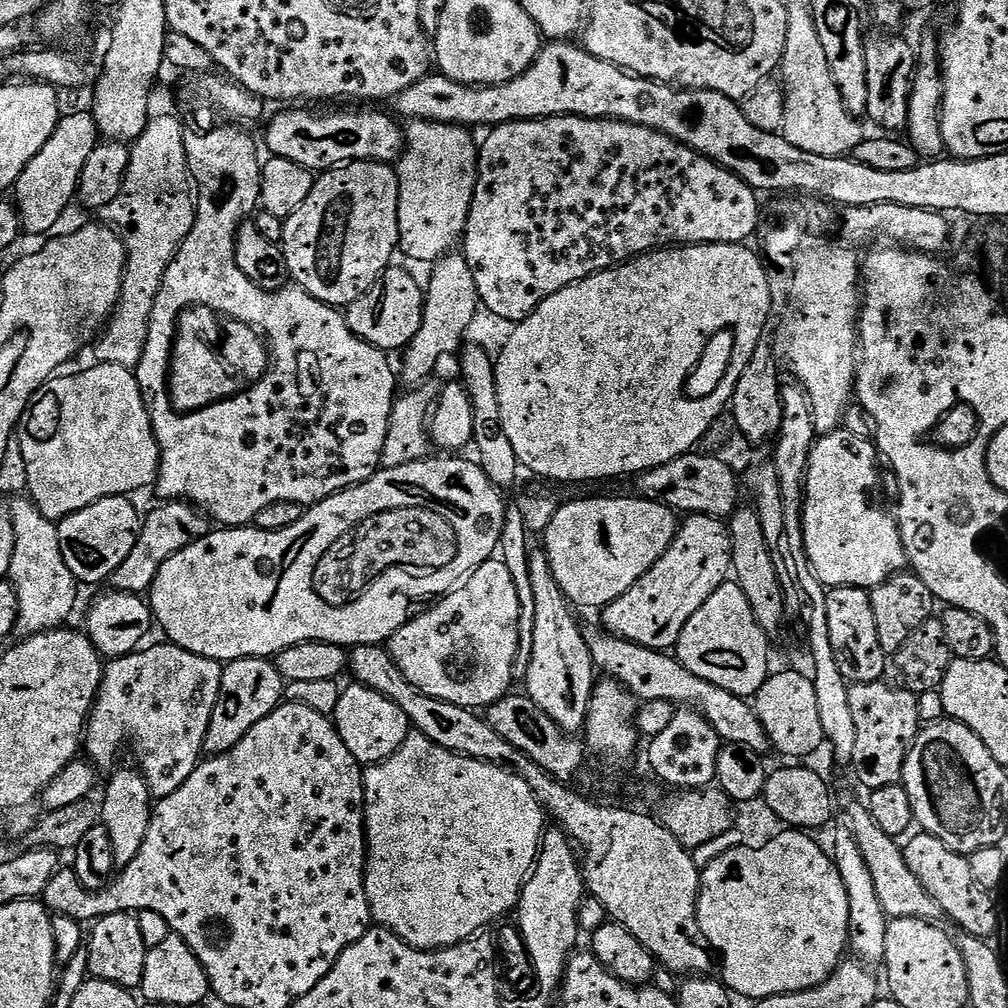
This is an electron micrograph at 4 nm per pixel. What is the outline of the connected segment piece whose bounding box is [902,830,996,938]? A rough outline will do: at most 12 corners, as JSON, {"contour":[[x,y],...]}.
{"contour":[[923,830],[902,849],[941,913],[972,936],[996,932],[994,896],[965,853]]}

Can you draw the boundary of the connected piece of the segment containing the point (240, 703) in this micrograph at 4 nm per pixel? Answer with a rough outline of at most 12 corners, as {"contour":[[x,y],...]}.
{"contour":[[268,658],[233,660],[204,752],[228,752],[285,699]]}

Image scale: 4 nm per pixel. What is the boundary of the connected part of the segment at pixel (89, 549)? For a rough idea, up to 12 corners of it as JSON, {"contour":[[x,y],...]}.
{"contour":[[102,498],[59,521],[81,585],[103,585],[130,558],[142,512]]}

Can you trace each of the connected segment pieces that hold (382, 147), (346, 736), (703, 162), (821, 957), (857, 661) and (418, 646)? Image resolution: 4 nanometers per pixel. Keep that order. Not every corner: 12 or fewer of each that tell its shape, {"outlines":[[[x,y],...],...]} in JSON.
{"outlines":[[[280,112],[264,140],[313,174],[392,164],[404,128],[384,112]],[[355,682],[332,720],[362,766],[380,764],[412,730],[394,702]],[[547,116],[478,148],[462,255],[525,320],[646,252],[744,244],[742,178]],[[804,830],[700,873],[700,935],[749,1002],[830,979],[836,863]],[[831,589],[834,659],[847,683],[884,680],[871,591]],[[485,562],[386,647],[430,698],[509,695],[519,602]]]}

